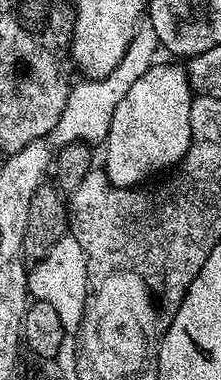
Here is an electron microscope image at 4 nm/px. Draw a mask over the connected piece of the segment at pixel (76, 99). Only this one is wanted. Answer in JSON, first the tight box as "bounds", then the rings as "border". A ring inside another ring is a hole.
{"bounds":[49,26,159,146],"border":[[[150,26],[140,27],[129,42],[127,53],[123,55],[121,62],[117,62],[117,66],[108,76],[80,79],[80,84],[76,83],[70,89],[65,110],[62,111],[60,120],[49,135],[50,143],[62,146],[82,142],[88,146],[95,146],[98,140],[99,143],[106,141],[109,126],[113,122],[113,110],[117,110],[121,98],[125,98],[125,94],[129,91],[129,86],[133,86],[133,82],[137,82],[137,78],[141,78],[141,74],[145,74],[145,70],[149,70],[151,65],[156,63],[155,52],[159,51],[159,39],[155,31]]]}

